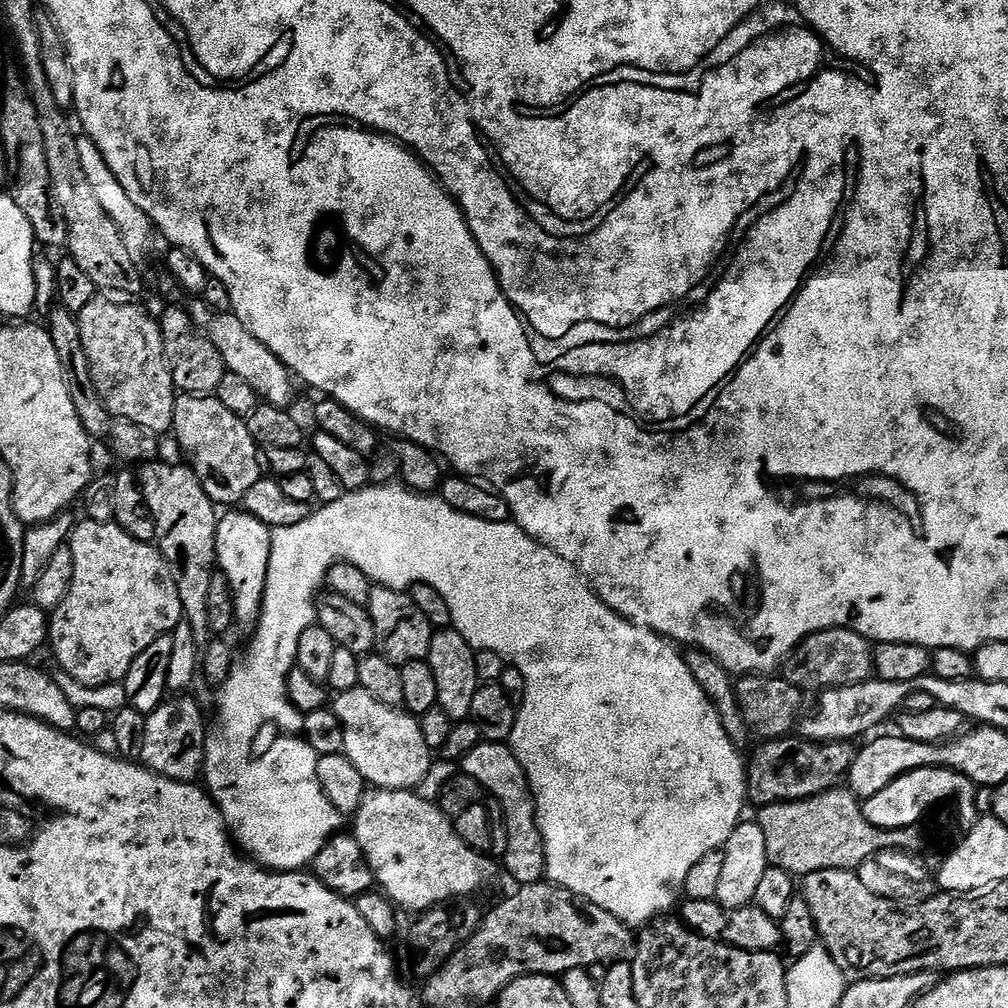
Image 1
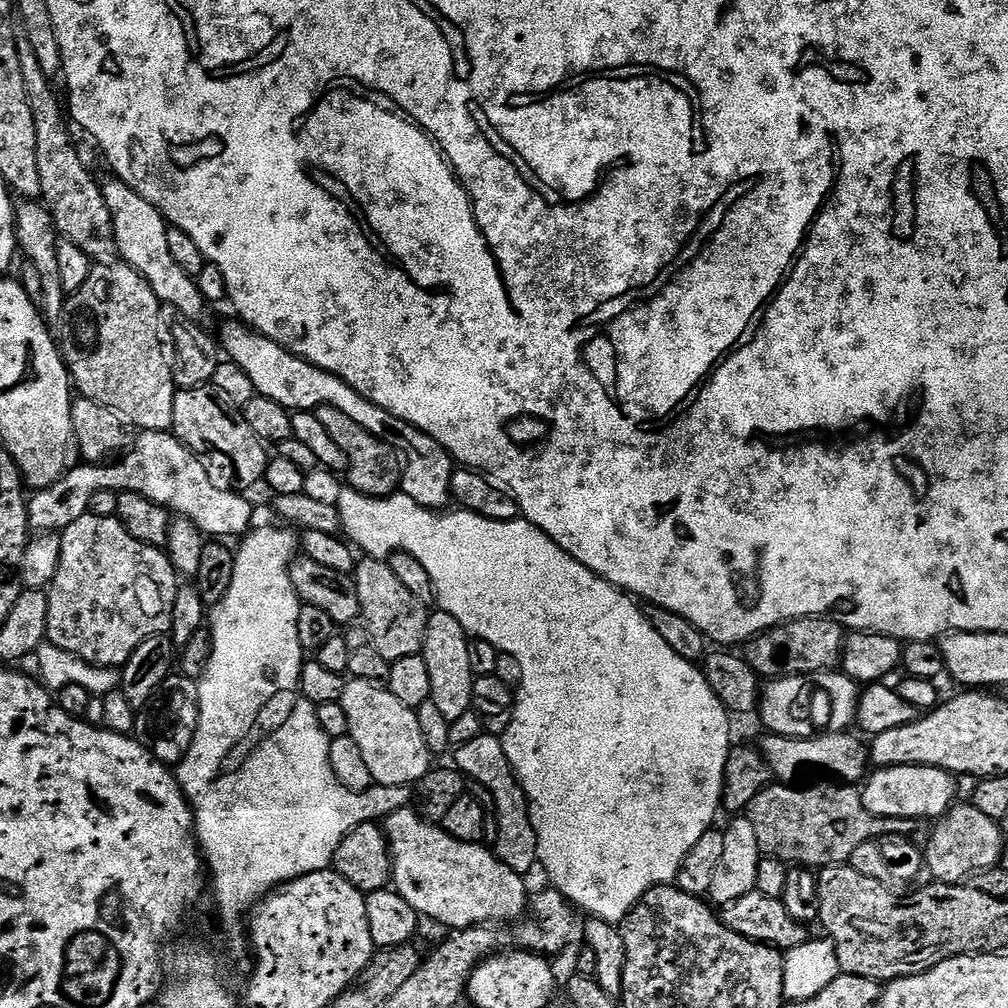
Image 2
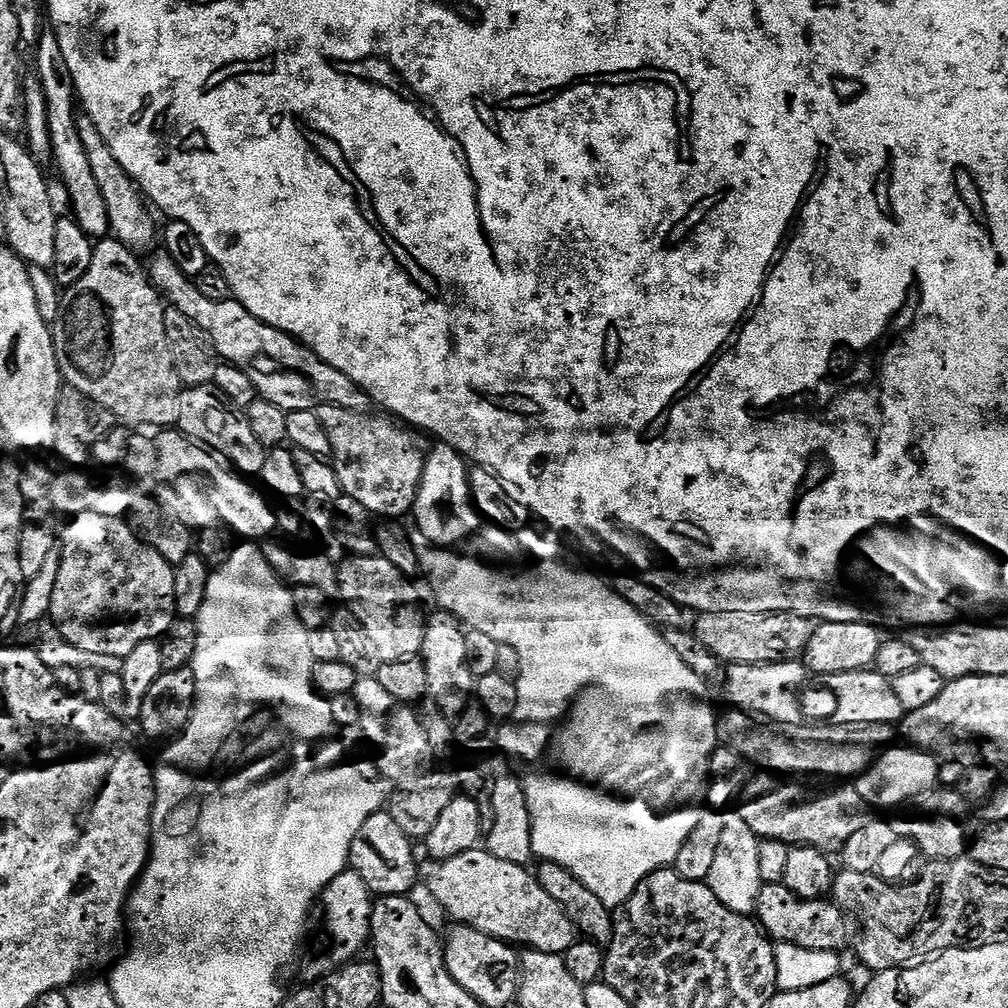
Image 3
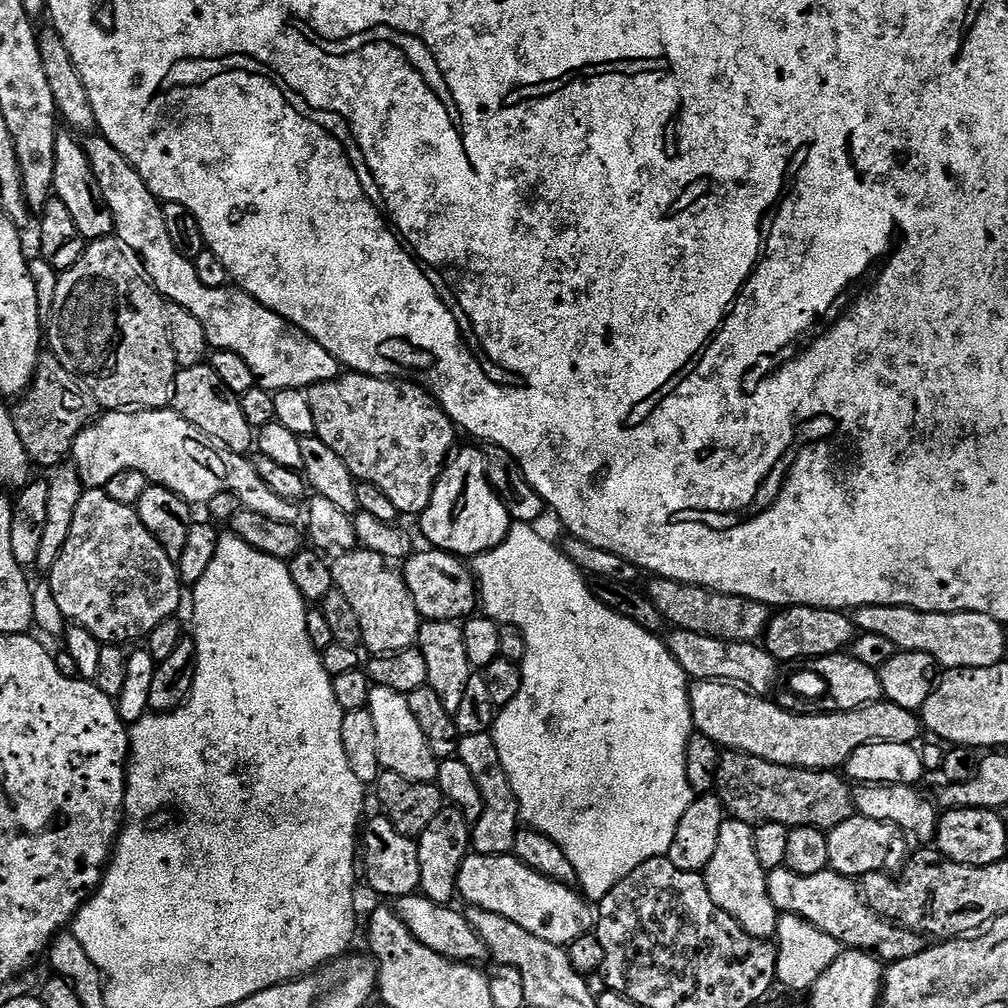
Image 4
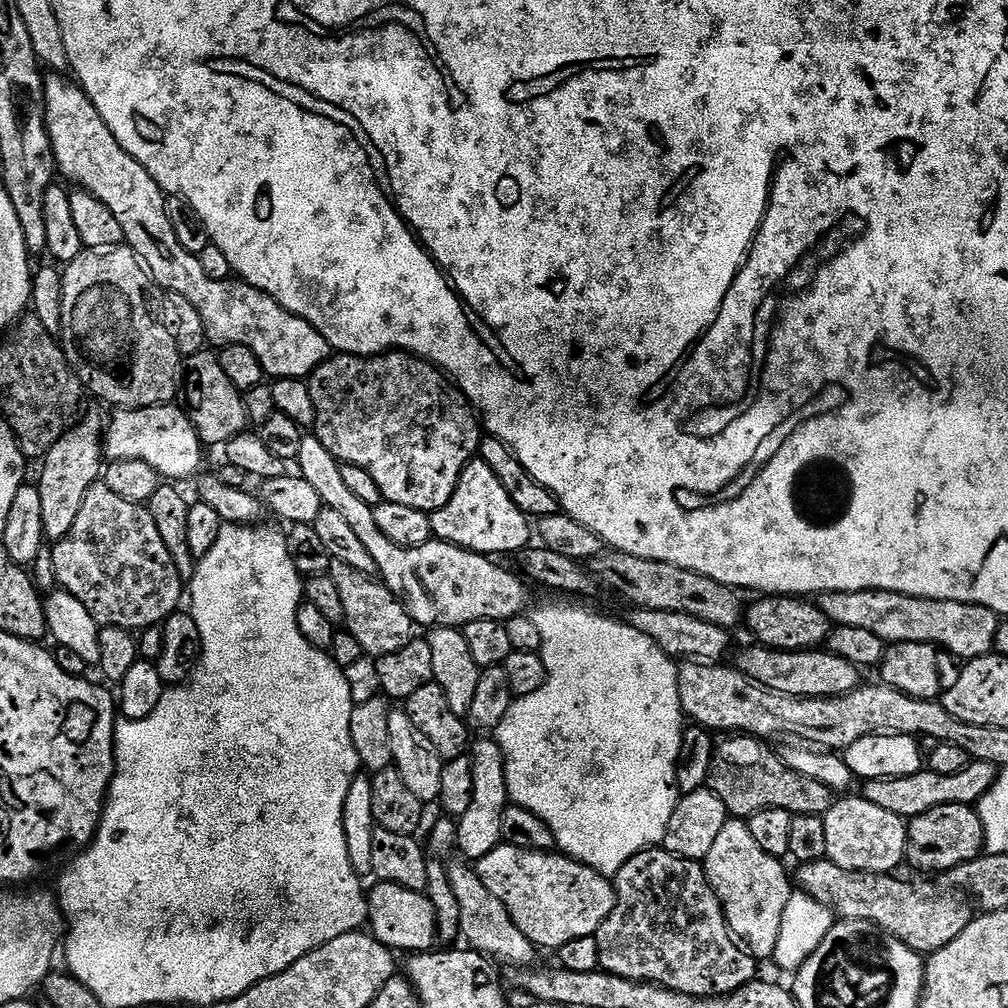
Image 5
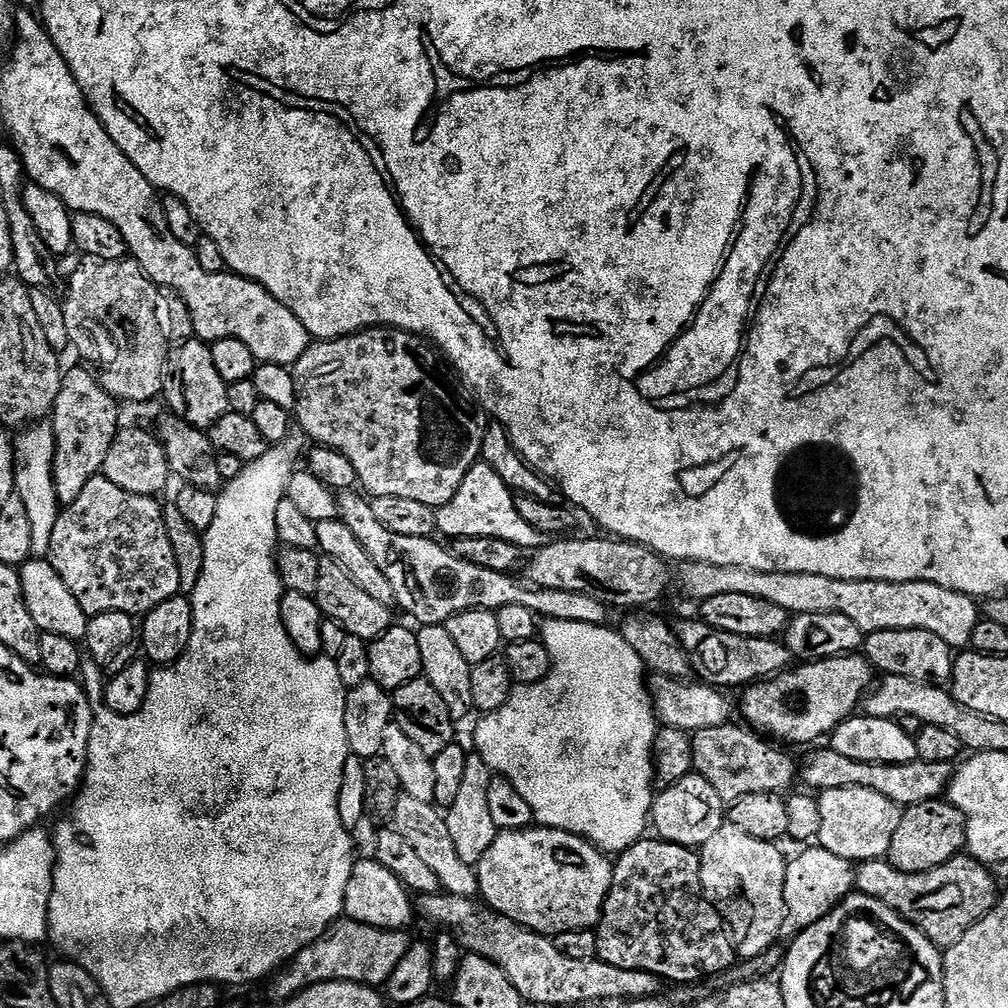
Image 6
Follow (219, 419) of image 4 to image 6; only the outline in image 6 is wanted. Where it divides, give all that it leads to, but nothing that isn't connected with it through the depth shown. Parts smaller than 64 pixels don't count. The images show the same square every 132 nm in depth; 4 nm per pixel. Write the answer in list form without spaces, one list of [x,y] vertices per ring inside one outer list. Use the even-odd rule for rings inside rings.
[[[198,339],[181,340],[175,346],[168,349],[168,361],[164,371],[164,391],[163,399],[168,399],[168,404],[173,413],[181,416],[184,421],[195,428],[210,429],[220,416],[225,416],[228,411],[228,383],[218,374],[217,367],[214,366],[214,354],[211,347],[205,341]]]

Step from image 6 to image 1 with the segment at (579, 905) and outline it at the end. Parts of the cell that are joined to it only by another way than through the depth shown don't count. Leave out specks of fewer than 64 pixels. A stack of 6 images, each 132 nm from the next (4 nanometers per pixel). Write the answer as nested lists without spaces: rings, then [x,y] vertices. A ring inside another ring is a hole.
[[[372,788],[364,793],[360,808],[354,815],[354,835],[358,846],[362,846],[366,862],[372,867],[372,874],[379,891],[383,892],[397,909],[409,908],[413,914],[427,912],[435,904],[442,904],[453,898],[468,898],[488,880],[488,864],[481,853],[476,852],[456,832],[453,821],[412,790],[394,788]]]

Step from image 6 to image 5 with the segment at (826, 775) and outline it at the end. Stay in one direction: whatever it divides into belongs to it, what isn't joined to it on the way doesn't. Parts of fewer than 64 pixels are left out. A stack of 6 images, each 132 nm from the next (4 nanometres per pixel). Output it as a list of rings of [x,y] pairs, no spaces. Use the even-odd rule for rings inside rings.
[[[971,760],[966,770],[958,770],[958,774],[934,774],[921,770],[918,774],[910,774],[906,778],[890,778],[889,780],[863,781],[862,795],[864,799],[874,802],[874,806],[882,806],[882,810],[890,810],[890,814],[898,814],[911,818],[918,814],[926,814],[926,810],[934,810],[934,806],[950,806],[951,804],[979,804],[980,799],[994,786],[998,769],[996,765],[981,760]]]

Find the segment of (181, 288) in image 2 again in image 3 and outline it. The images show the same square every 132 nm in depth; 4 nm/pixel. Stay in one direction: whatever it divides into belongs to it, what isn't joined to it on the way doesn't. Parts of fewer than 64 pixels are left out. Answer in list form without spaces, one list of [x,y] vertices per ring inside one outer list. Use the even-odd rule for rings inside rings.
[[[80,114],[76,117],[78,126],[78,138],[82,138],[82,146],[86,149],[86,158],[90,158],[90,166],[94,169],[94,178],[98,181],[98,186],[102,189],[102,198],[106,198],[106,208],[110,214],[110,232],[115,239],[123,242],[126,247],[133,250],[141,250],[148,244],[148,240],[157,239],[158,224],[152,221],[152,216],[148,213],[149,205],[142,195],[136,183],[122,170],[122,162],[114,158],[114,150],[106,146],[106,138],[98,134],[98,126],[94,126],[92,119]]]

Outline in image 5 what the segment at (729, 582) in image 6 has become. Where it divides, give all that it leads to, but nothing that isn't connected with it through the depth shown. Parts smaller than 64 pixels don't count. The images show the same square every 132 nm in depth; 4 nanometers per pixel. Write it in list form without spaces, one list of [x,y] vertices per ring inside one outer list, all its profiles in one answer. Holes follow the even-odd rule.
[[[862,590],[861,592],[826,592],[819,597],[818,605],[822,614],[828,619],[829,625],[855,626],[862,630],[870,630],[878,634],[888,644],[898,642],[926,642],[935,644],[941,649],[949,648],[956,656],[961,656],[961,661],[967,662],[986,656],[992,652],[994,646],[994,634],[998,617],[996,613],[982,606],[963,604],[962,602],[946,602],[945,600],[927,600],[926,598],[914,598],[897,592],[875,592],[874,590]]]

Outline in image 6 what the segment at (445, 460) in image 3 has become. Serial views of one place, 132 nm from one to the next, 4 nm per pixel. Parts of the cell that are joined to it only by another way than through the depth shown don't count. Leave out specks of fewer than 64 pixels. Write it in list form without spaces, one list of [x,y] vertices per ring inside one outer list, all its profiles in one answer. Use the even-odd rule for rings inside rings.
[[[483,462],[471,468],[458,486],[458,494],[446,502],[436,513],[436,527],[439,535],[447,538],[458,536],[477,536],[478,538],[506,538],[514,542],[521,550],[535,550],[544,547],[545,533],[538,531],[516,509],[516,496],[511,488],[498,478],[494,469]]]

